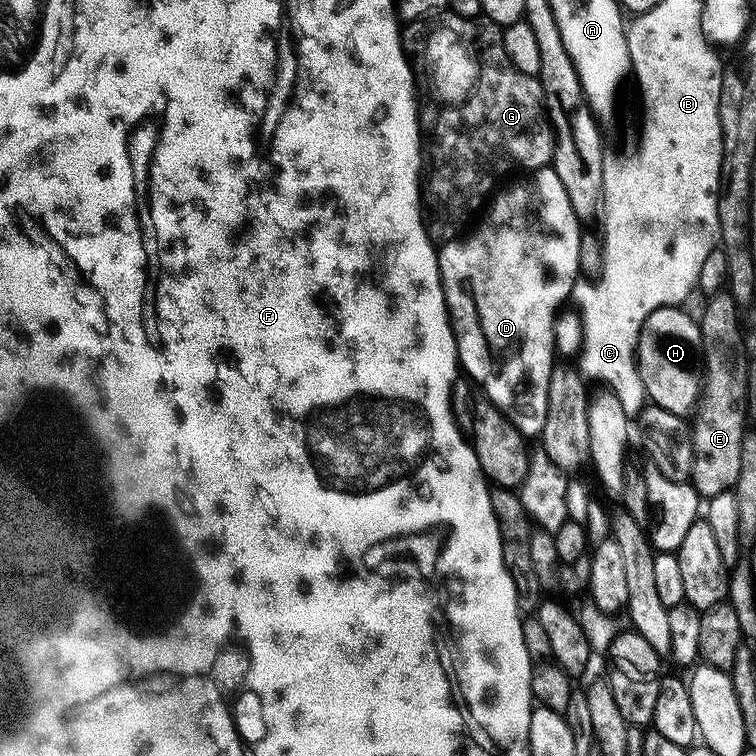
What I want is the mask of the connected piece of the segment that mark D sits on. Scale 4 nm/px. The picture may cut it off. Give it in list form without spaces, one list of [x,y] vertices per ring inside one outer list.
[[[538,168],[529,176],[532,177],[521,184],[501,187],[491,201],[492,209],[490,204],[483,213],[484,221],[463,238],[439,245],[436,261],[448,307],[448,321],[456,335],[459,367],[463,371],[465,368],[480,383],[479,391],[506,413],[524,437],[533,438],[539,437],[546,426],[552,359],[558,356],[554,326],[562,308],[560,303],[571,297],[572,288],[581,275],[578,242],[582,220],[574,206],[570,206],[570,198],[566,198],[566,190],[555,168]]]

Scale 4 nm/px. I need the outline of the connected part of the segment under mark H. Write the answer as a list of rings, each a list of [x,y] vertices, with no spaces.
[[[683,307],[659,308],[646,318],[636,344],[636,369],[640,372],[645,397],[670,414],[687,417],[702,395],[704,343],[695,315]]]

